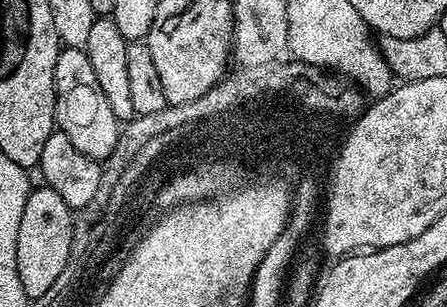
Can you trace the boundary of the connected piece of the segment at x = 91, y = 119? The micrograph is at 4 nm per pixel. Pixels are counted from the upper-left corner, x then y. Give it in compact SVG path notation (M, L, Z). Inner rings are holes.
M62 47L55 62L55 124L67 138L71 140L75 150L85 154L87 158L98 162L109 159L115 150L116 140L120 138L122 125L115 118L107 97L99 87L95 69L87 58L84 48Z

